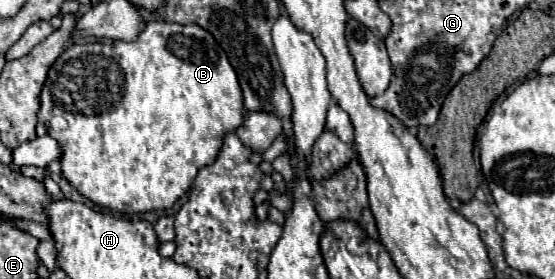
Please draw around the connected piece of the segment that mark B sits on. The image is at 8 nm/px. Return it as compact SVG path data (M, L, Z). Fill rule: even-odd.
M147 21L147 25L141 29L139 37L131 43L127 41L105 41L105 43L73 43L67 47L49 69L47 81L41 89L41 107L37 113L39 121L45 125L47 133L59 141L61 147L61 173L63 179L67 179L83 197L91 199L93 203L123 213L123 215L137 215L147 211L161 211L169 209L191 185L199 169L211 165L223 145L223 137L229 131L235 131L237 125L243 121L243 101L241 101L241 87L237 81L237 75L233 73L233 67L229 65L229 59L225 51L219 47L219 43L213 39L213 35L199 25L179 25L179 23L167 23L167 21Z

